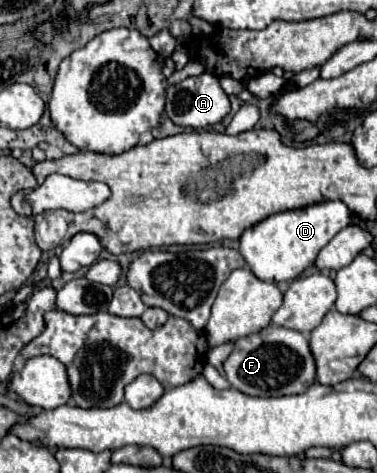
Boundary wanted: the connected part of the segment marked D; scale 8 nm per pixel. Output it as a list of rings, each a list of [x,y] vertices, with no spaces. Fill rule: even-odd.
[[[324,201],[296,211],[270,215],[242,233],[242,257],[262,281],[292,281],[310,267],[318,251],[344,227],[350,225],[350,209],[342,201]]]

